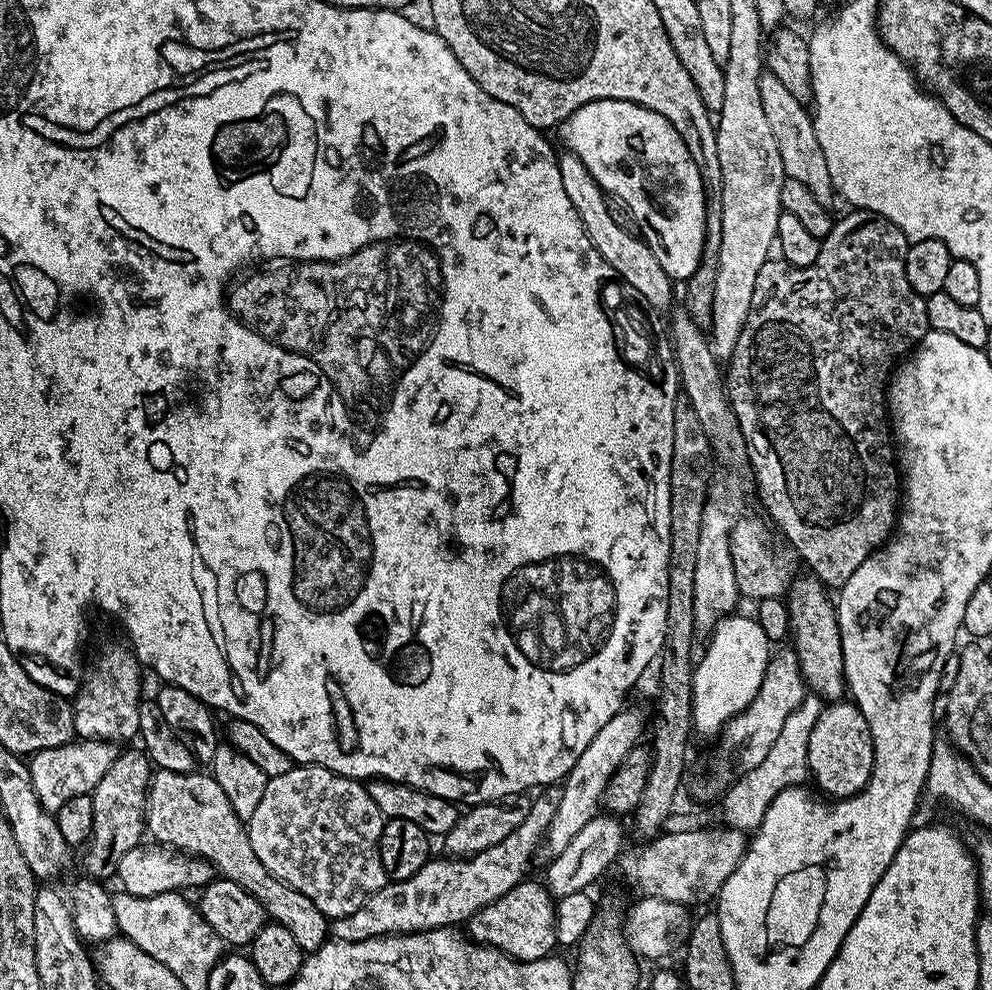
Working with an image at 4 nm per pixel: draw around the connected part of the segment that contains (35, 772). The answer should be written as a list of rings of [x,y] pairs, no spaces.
[[[76,738],[69,744],[33,752],[27,761],[28,773],[40,805],[55,814],[70,798],[87,796],[102,782],[106,770],[114,766],[118,748],[110,740],[82,740]]]

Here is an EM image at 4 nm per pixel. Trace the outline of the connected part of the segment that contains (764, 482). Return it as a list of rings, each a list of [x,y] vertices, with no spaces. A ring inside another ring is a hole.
[[[848,210],[844,217],[837,219],[832,225],[830,234],[825,240],[820,241],[820,253],[818,254],[818,262],[814,262],[805,268],[799,268],[793,264],[788,264],[782,258],[769,258],[762,266],[762,270],[758,270],[758,282],[754,282],[754,298],[750,298],[750,314],[744,323],[742,334],[738,338],[738,342],[732,351],[732,359],[726,364],[726,393],[729,403],[732,404],[734,414],[740,423],[740,429],[744,435],[746,445],[746,460],[747,463],[752,463],[752,472],[756,475],[756,488],[760,491],[760,500],[764,503],[766,511],[772,515],[771,523],[777,524],[780,527],[780,532],[786,539],[792,543],[792,548],[808,563],[807,571],[815,576],[821,584],[829,589],[843,589],[844,583],[850,578],[850,574],[854,574],[854,570],[858,570],[858,566],[862,566],[862,562],[866,562],[866,558],[877,548],[881,547],[893,535],[894,529],[898,524],[898,505],[902,500],[902,473],[898,467],[898,456],[894,451],[894,433],[890,427],[890,417],[886,407],[886,389],[889,379],[897,367],[898,361],[901,358],[907,357],[919,345],[923,336],[930,331],[928,319],[926,318],[926,299],[916,293],[914,286],[910,286],[910,282],[906,279],[906,254],[908,253],[908,245],[910,241],[902,234],[902,230],[898,230],[898,226],[894,226],[894,222],[890,222],[886,218],[882,218],[882,214],[874,214],[863,210]]]

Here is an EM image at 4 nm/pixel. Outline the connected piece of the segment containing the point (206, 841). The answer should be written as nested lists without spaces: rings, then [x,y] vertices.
[[[153,771],[152,785],[148,788],[148,809],[144,815],[147,835],[159,844],[208,860],[223,879],[242,886],[242,890],[258,898],[265,913],[294,934],[303,952],[317,952],[329,939],[329,917],[324,916],[322,910],[318,910],[318,906],[306,898],[306,894],[274,878],[274,874],[270,874],[270,870],[258,862],[258,854],[254,854],[254,846],[250,846],[245,821],[234,814],[230,798],[226,798],[226,793],[215,778],[207,771],[200,771]]]

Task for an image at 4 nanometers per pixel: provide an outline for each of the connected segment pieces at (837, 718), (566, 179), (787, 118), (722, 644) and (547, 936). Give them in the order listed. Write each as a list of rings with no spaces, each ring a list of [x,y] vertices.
[[[832,702],[821,707],[818,722],[810,730],[808,770],[825,797],[857,796],[867,786],[874,766],[874,746],[870,726],[855,703]]]
[[[564,150],[559,153],[558,159],[562,170],[562,186],[565,187],[570,202],[574,202],[574,210],[578,210],[578,218],[582,218],[582,226],[590,242],[596,247],[598,254],[602,254],[609,269],[623,283],[634,286],[634,290],[638,290],[638,294],[642,294],[642,298],[646,298],[646,302],[650,302],[652,308],[671,309],[674,281],[666,274],[666,270],[662,270],[662,266],[658,266],[658,258],[654,258],[654,254],[639,235],[632,235],[622,230],[609,217],[609,211],[606,210],[606,193],[598,186],[590,170],[582,166],[582,158]]]
[[[765,71],[760,77],[760,93],[762,94],[762,110],[766,110],[766,118],[770,121],[770,130],[774,130],[774,139],[778,141],[778,154],[782,154],[782,166],[787,179],[802,182],[813,192],[818,202],[826,205],[833,203],[834,185],[830,178],[830,169],[826,166],[826,154],[822,154],[822,146],[818,146],[818,134],[814,130],[811,111],[805,101],[794,98],[774,74]]]
[[[733,614],[724,617],[717,624],[716,629],[707,637],[708,649],[704,652],[704,657],[695,661],[692,669],[692,727],[697,733],[704,736],[719,737],[724,731],[724,725],[740,712],[754,702],[754,694],[762,686],[762,678],[766,674],[768,657],[770,655],[770,641],[766,634],[762,634],[762,626],[751,615],[740,616]]]
[[[525,878],[518,886],[514,886],[514,890],[506,890],[506,894],[502,894],[502,898],[498,898],[498,902],[490,902],[490,906],[474,913],[466,922],[466,932],[476,943],[496,948],[514,960],[542,960],[551,957],[552,948],[557,947],[554,897],[543,883],[535,884],[532,878]]]

